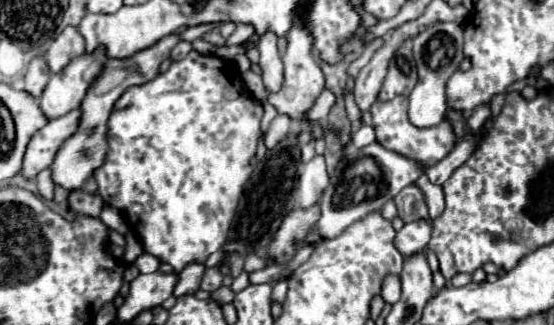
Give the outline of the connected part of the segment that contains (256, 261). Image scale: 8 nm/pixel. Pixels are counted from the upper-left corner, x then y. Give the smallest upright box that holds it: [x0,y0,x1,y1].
[244,255,266,273]

